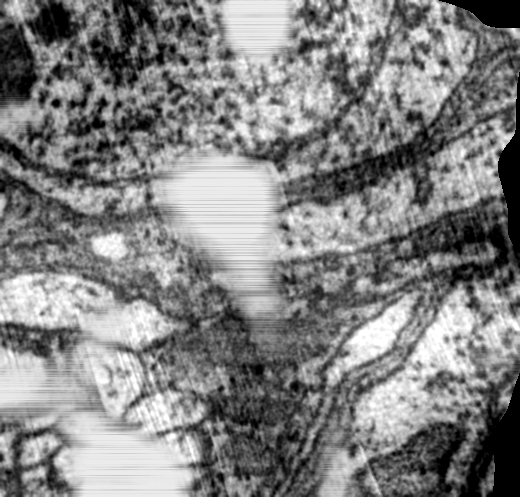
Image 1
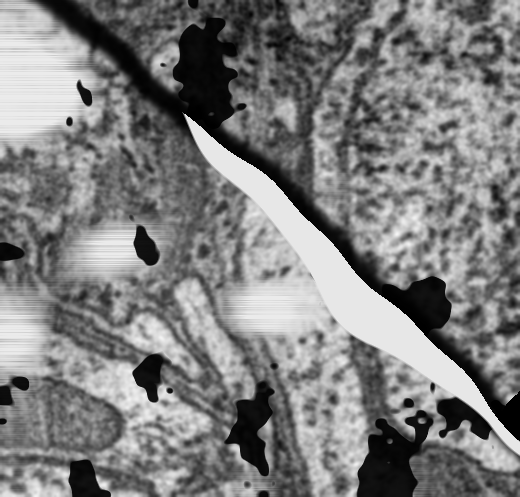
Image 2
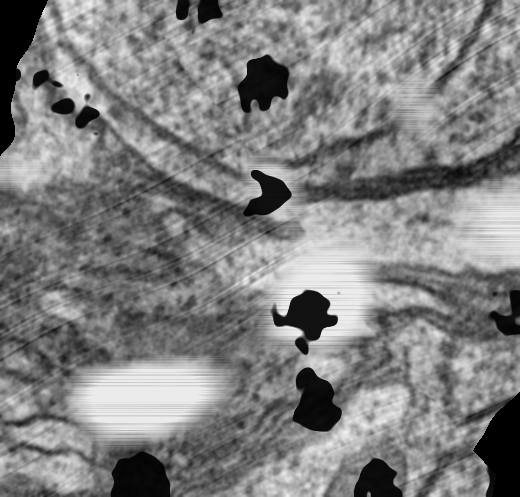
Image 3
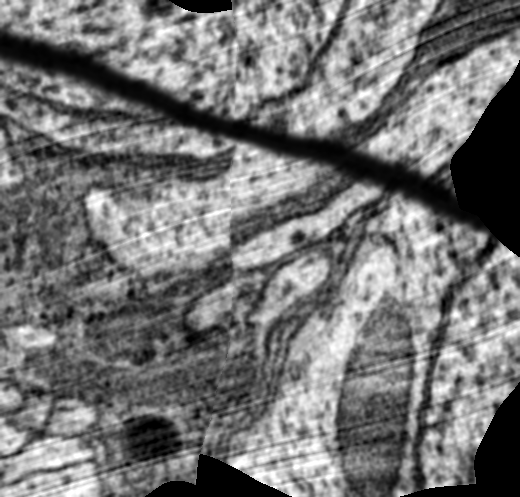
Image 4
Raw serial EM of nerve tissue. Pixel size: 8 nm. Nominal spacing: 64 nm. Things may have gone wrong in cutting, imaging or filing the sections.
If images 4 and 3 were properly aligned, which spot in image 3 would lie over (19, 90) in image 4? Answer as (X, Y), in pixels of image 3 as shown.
(129, 103)

